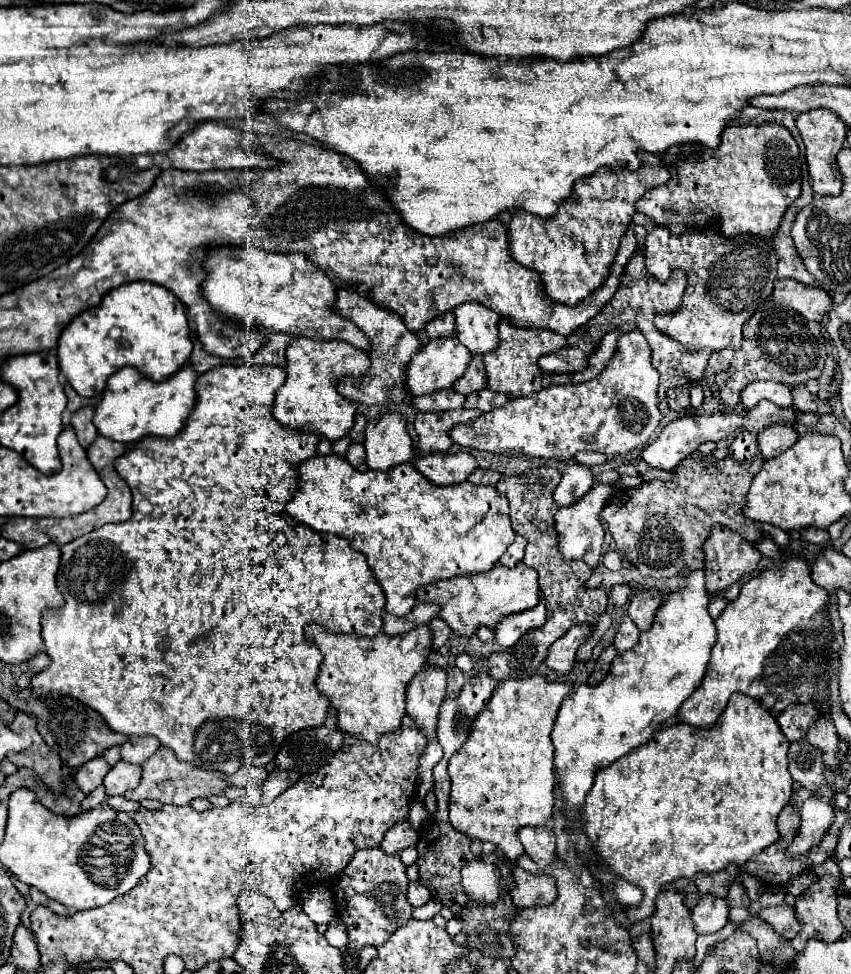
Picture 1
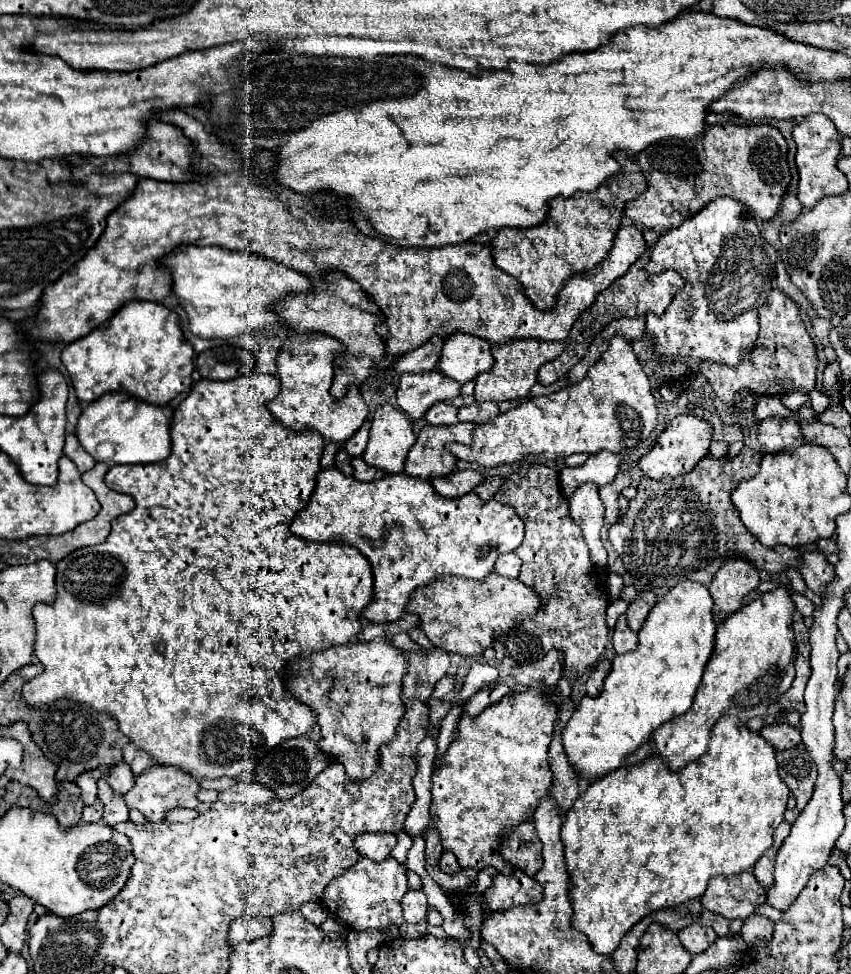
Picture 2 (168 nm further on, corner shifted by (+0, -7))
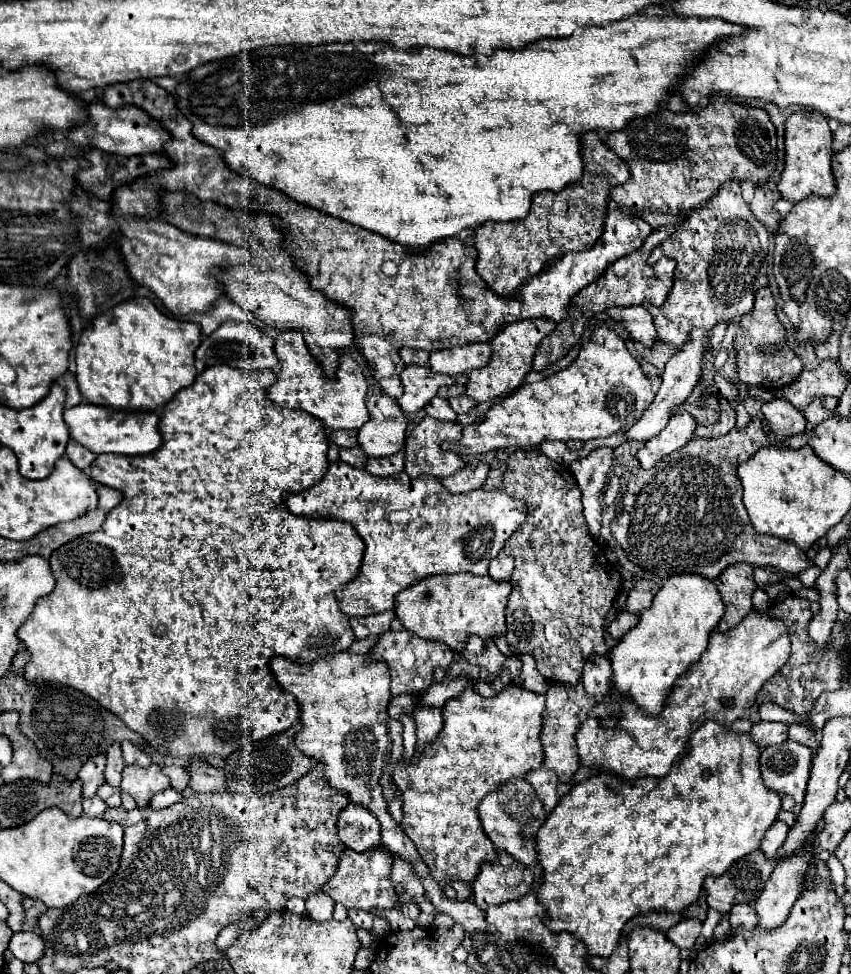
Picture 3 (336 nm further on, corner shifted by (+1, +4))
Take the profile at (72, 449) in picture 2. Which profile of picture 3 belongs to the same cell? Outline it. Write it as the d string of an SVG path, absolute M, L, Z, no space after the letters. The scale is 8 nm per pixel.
M70 439L68 449L66 449L66 457L74 463L74 467L78 467L82 471L88 471L96 455L92 451L88 451L84 445L80 445L80 443L76 443L76 441Z

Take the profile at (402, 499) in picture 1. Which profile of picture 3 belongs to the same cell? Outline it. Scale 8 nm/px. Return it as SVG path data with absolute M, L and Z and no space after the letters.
M330 463L328 473L302 493L290 493L286 497L286 507L294 515L312 515L312 517L334 517L340 521L350 521L358 535L362 537L366 551L362 557L360 573L348 585L338 589L336 601L348 617L356 615L374 615L394 607L396 593L408 589L410 585L438 573L474 573L474 575L488 575L490 561L500 553L508 537L524 523L526 519L526 505L524 501L506 495L504 491L468 491L460 495L448 493L440 479L436 477L416 477L410 479L404 471L392 475L388 479L372 477L364 469L350 467L346 463Z

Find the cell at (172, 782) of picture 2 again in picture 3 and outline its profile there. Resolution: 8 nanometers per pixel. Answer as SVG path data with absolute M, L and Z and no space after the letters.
M130 765L124 767L122 773L122 785L120 789L130 793L138 807L146 807L148 801L170 787L170 779L162 773L160 765L150 765L150 767L138 767L138 765Z

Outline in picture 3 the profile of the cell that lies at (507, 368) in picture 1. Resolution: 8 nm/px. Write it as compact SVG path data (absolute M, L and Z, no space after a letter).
M526 319L526 321L516 321L516 323L506 325L490 341L492 357L490 357L488 365L486 367L480 367L480 369L474 369L468 375L466 395L470 399L478 401L478 403L484 403L484 401L490 401L494 397L512 393L516 387L520 387L524 383L526 373L532 369L532 357L534 357L534 351L538 347L538 343L546 335L550 335L554 331L554 327L556 327L556 323L554 321L548 321L548 319Z

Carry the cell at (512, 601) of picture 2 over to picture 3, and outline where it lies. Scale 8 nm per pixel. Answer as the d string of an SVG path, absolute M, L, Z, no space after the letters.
M432 575L400 591L394 599L394 611L396 617L402 621L404 629L412 631L414 635L428 641L446 643L452 651L462 651L466 639L472 635L478 635L482 639L494 639L504 635L504 609L510 591L510 581L498 583L488 575Z

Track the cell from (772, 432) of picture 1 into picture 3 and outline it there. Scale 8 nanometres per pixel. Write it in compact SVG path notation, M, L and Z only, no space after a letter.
M778 397L764 403L762 413L776 439L786 439L786 437L804 433L806 429L804 415L788 399Z

